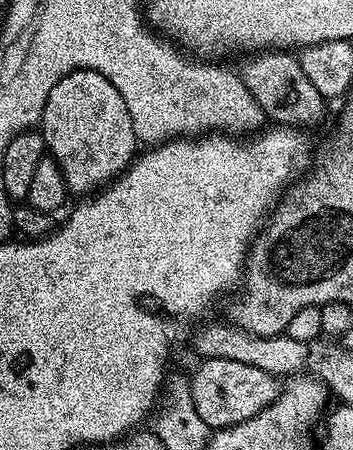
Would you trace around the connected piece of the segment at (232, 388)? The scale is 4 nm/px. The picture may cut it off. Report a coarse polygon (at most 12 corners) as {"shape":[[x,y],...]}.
{"shape":[[231,358],[202,359],[187,400],[209,429],[275,402],[278,377]]}

